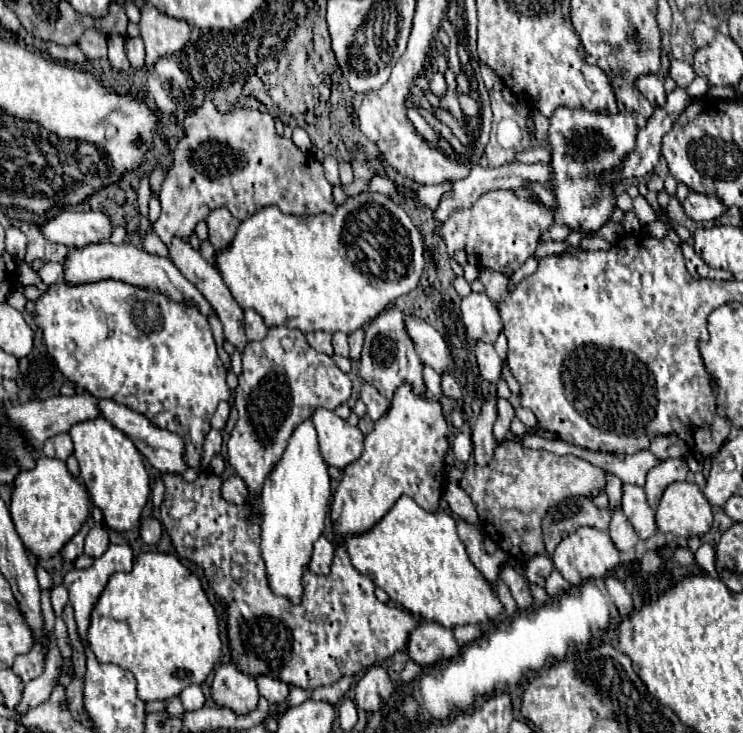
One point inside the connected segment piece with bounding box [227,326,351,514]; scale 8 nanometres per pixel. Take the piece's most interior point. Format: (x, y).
(283, 380)

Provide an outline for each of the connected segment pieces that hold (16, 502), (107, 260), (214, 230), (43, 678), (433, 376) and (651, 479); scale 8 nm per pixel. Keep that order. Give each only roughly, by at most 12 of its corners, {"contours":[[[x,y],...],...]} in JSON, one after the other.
{"contours":[[[63,460],[19,472],[11,520],[23,546],[57,556],[89,514]],[[135,244],[83,246],[63,262],[65,282],[107,278],[163,292],[215,314],[169,258]],[[227,208],[207,216],[209,240],[223,250],[237,232],[239,220]],[[51,634],[45,672],[25,684],[17,706],[27,712],[49,700],[63,658]],[[431,366],[423,368],[429,396],[441,396],[441,376]],[[683,458],[661,460],[647,474],[647,500],[657,508],[663,490],[685,480]]]}

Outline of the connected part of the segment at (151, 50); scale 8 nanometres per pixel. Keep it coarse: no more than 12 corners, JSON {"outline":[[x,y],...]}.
{"outline":[[147,4],[141,10],[145,68],[183,50],[193,26]]}

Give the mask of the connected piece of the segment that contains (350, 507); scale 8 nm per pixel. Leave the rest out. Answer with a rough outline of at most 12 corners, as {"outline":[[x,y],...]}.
{"outline":[[395,390],[343,470],[337,542],[401,494],[439,510],[449,424],[439,400]]}

